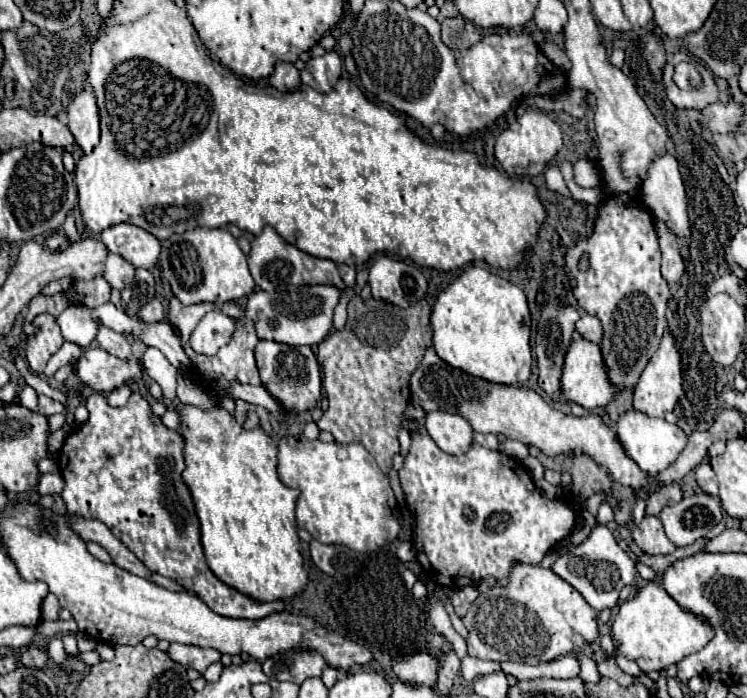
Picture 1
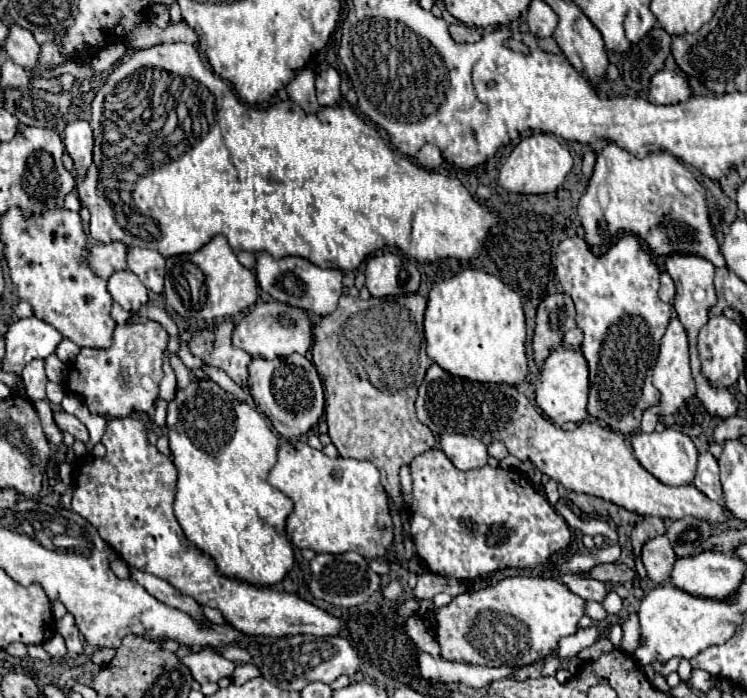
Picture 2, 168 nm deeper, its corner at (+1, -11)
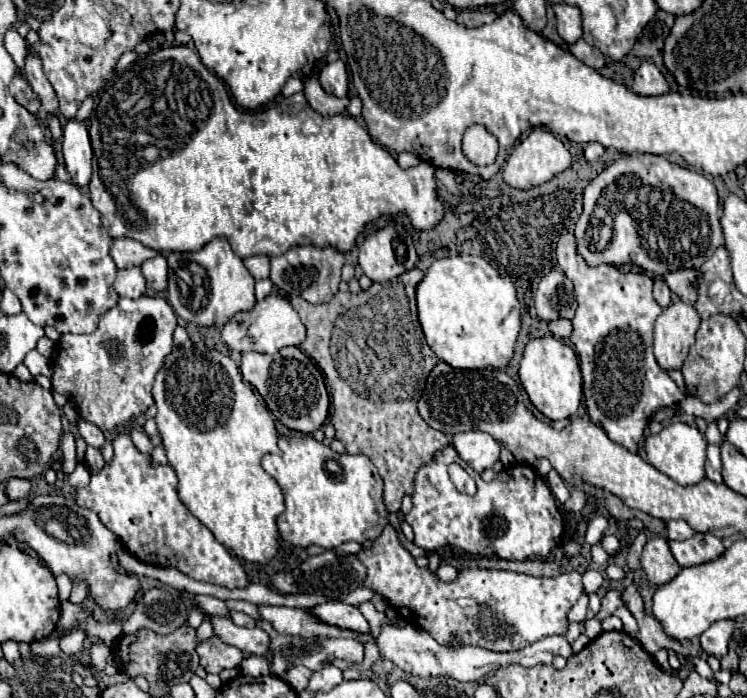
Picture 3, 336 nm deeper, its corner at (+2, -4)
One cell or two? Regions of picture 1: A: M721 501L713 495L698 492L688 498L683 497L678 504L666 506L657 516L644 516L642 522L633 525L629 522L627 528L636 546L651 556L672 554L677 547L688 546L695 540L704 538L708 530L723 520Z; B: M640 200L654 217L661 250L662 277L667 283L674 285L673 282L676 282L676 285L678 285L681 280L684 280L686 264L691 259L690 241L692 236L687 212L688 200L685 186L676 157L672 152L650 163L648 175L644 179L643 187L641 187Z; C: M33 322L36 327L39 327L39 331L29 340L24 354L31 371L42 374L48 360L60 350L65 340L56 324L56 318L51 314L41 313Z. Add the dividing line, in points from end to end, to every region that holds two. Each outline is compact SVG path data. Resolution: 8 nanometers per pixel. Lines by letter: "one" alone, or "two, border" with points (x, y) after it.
A: two, border (659, 517), (663, 532), (676, 547)
B: two, border (654, 220), (660, 219), (669, 231), (682, 240), (680, 252), (686, 263)
C: one

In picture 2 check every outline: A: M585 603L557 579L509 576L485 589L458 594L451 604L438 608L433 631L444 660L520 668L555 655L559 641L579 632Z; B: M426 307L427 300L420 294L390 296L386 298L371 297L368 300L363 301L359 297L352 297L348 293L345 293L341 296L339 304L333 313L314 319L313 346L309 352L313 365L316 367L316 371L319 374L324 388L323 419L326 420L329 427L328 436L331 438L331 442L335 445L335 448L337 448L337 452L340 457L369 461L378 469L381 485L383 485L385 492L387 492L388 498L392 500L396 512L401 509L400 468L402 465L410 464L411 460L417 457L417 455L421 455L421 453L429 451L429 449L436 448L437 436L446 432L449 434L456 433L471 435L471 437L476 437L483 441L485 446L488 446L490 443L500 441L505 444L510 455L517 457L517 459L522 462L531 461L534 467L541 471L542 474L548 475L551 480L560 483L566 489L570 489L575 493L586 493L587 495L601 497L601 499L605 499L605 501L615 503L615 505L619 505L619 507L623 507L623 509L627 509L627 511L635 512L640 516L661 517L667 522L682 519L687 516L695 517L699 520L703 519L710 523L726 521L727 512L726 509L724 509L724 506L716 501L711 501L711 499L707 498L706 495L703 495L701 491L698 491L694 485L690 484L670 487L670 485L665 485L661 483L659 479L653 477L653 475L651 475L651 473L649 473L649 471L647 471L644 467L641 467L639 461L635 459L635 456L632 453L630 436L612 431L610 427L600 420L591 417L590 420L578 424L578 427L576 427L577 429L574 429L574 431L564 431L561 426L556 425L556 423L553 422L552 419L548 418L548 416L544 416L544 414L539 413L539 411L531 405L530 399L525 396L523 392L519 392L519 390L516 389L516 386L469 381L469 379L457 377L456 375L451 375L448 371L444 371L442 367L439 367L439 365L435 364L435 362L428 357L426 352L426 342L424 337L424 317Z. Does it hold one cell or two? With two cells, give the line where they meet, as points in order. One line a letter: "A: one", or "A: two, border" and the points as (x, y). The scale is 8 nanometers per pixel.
A: one
B: two, border (434, 362), (426, 369), (417, 387), (414, 407), (416, 416), (436, 437)

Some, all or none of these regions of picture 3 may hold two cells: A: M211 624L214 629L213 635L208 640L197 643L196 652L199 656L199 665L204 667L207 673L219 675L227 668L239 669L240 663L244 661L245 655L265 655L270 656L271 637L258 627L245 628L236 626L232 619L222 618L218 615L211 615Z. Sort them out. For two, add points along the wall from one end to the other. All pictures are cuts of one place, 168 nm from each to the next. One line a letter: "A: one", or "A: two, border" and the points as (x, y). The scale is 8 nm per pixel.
A: two, border (215, 635), (219, 636), (226, 643), (235, 645), (245, 654)

